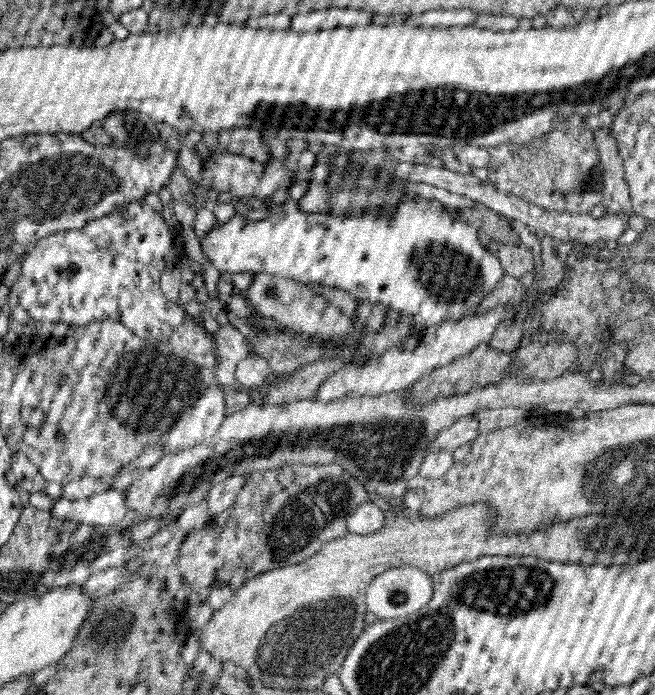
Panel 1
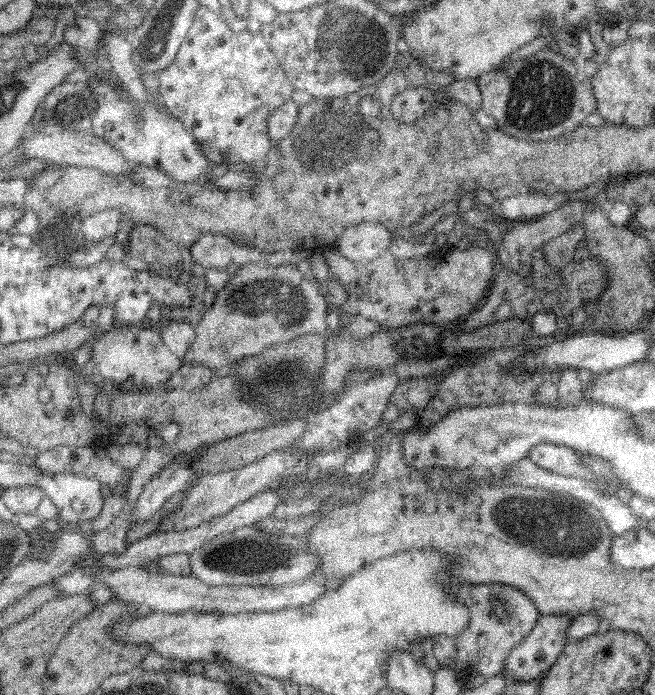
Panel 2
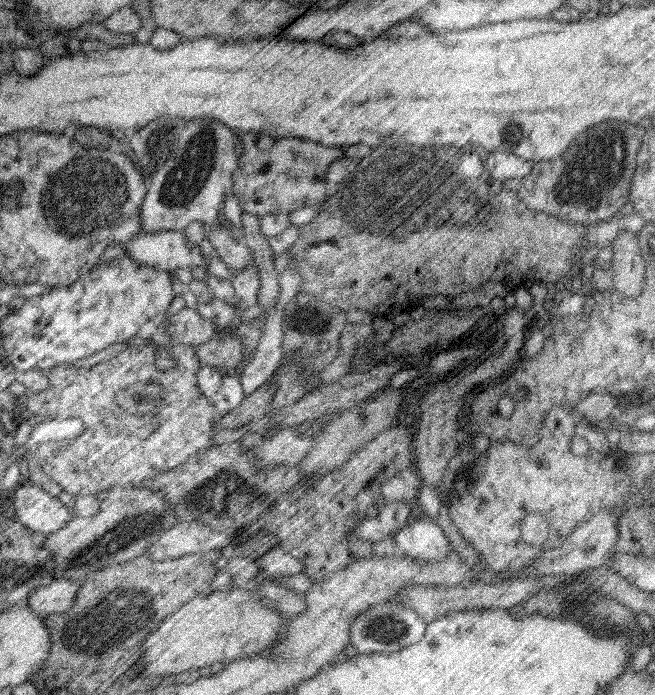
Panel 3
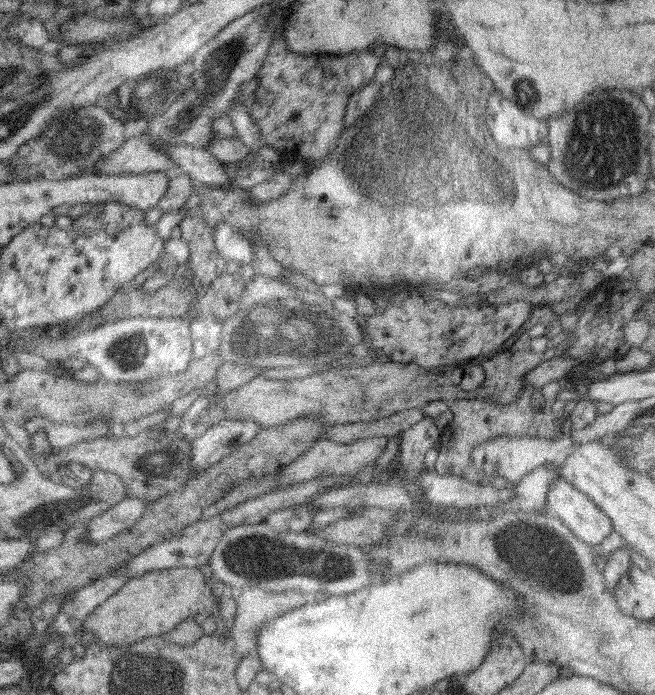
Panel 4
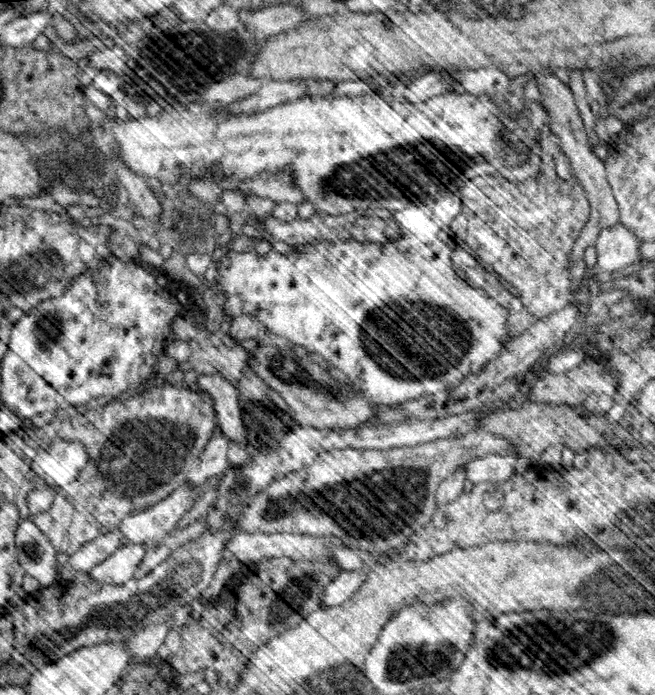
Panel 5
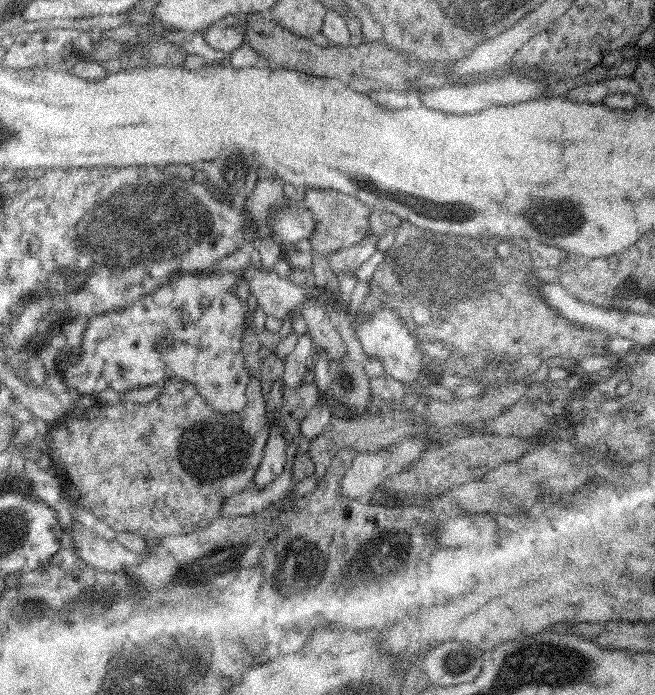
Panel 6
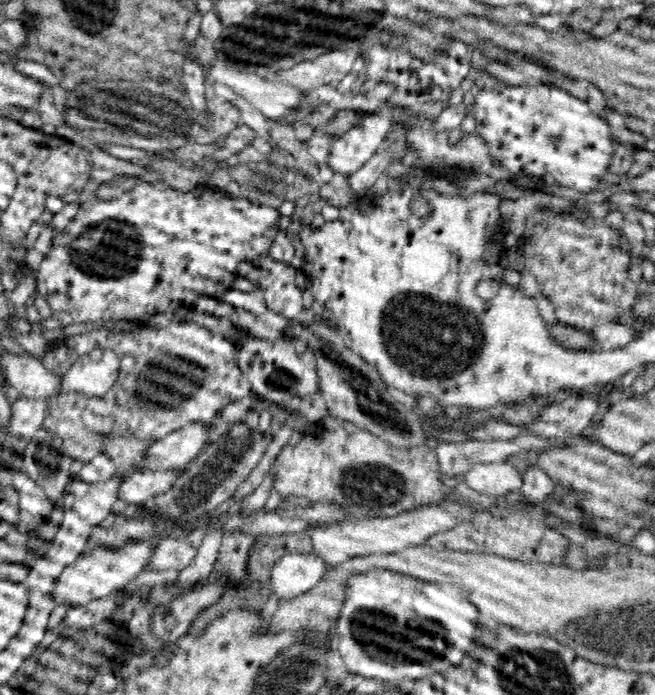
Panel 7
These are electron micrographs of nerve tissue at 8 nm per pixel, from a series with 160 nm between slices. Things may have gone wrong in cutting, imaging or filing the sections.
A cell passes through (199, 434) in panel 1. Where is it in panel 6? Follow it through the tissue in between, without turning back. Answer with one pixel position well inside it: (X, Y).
(275, 459)

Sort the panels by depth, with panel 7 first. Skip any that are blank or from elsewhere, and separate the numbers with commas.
7, 5, 1, 6, 3, 4, 2

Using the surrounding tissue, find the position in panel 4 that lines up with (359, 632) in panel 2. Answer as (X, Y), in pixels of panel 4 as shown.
(362, 651)

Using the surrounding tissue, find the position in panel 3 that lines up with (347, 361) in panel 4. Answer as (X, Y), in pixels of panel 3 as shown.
(360, 394)

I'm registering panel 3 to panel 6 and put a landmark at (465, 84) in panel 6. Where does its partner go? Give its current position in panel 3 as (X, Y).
(412, 3)

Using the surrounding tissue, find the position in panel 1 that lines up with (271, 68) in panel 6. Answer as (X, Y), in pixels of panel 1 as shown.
(160, 30)

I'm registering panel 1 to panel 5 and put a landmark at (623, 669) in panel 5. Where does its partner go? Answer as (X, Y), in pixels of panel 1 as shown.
(609, 618)

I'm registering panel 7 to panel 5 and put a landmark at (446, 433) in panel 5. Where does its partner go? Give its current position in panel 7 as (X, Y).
(437, 437)

